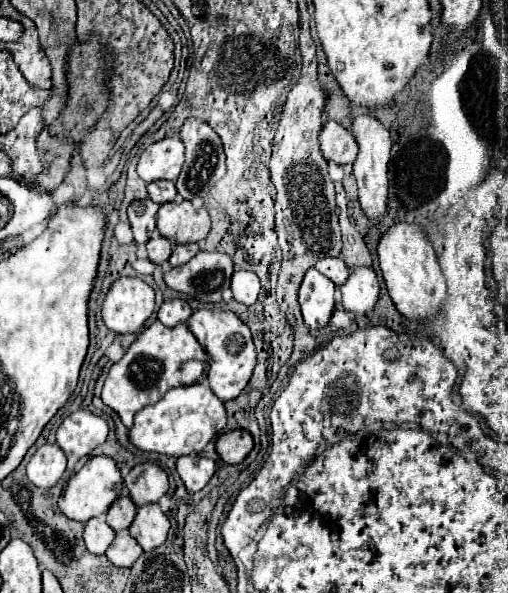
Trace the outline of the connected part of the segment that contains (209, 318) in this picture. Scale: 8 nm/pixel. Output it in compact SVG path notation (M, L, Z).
M210 309L194 311L192 317L188 319L188 327L208 355L210 389L222 401L238 397L242 389L248 385L256 365L256 349L252 343L250 329L232 311L210 311Z

